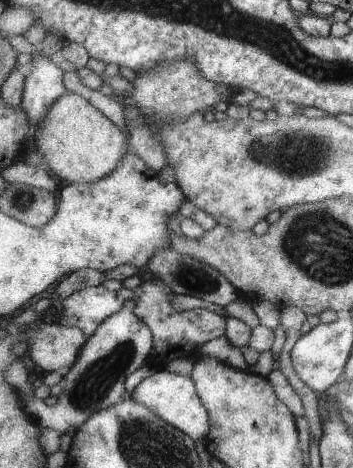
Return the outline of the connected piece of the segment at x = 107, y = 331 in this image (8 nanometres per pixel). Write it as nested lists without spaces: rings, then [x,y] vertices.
[[[130,306],[115,315],[111,315],[88,338],[80,355],[72,367],[63,372],[62,390],[53,407],[46,407],[43,399],[33,398],[24,401],[26,409],[37,418],[43,428],[53,428],[62,437],[66,432],[77,432],[95,413],[107,410],[122,401],[125,393],[125,380],[137,372],[145,360],[154,352],[154,336],[148,324],[145,324]]]

